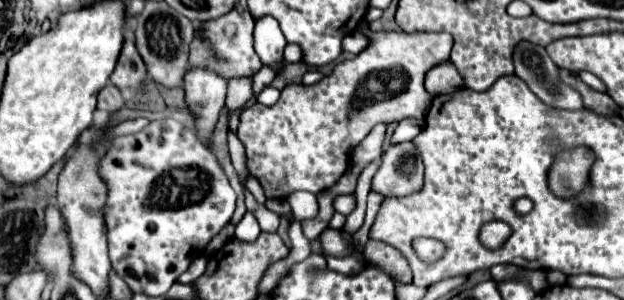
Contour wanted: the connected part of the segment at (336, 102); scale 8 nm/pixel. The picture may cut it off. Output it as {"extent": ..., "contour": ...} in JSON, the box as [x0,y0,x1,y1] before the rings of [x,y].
{"extent":[238,21,452,199],"contour":[[[360,21],[358,33],[368,37],[366,49],[354,59],[342,61],[334,71],[316,85],[286,85],[276,105],[266,107],[254,103],[240,111],[238,137],[246,147],[246,165],[264,187],[266,197],[286,199],[292,191],[318,193],[332,187],[348,167],[352,149],[370,133],[376,123],[402,121],[408,117],[424,119],[432,97],[424,89],[424,77],[428,69],[450,57],[452,35],[450,33],[404,33],[404,31],[372,31],[366,21]]]}

